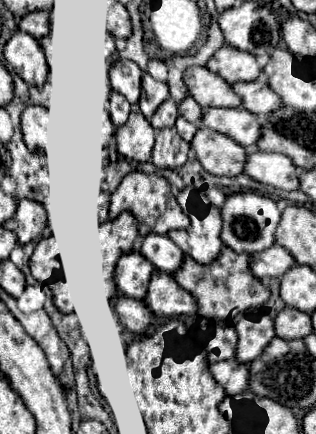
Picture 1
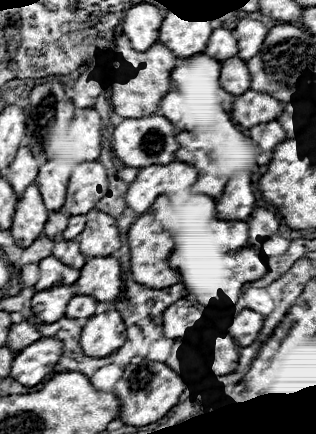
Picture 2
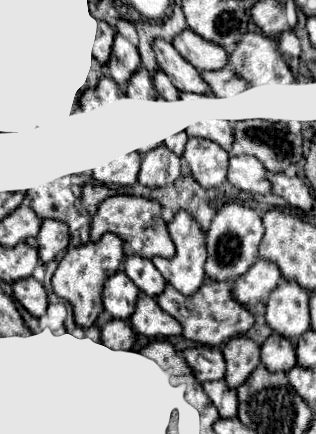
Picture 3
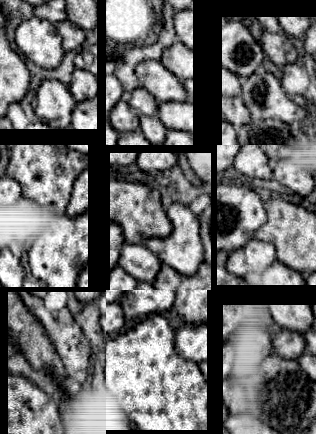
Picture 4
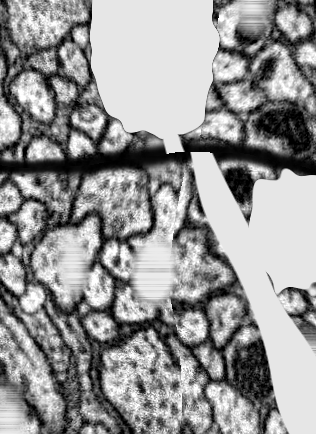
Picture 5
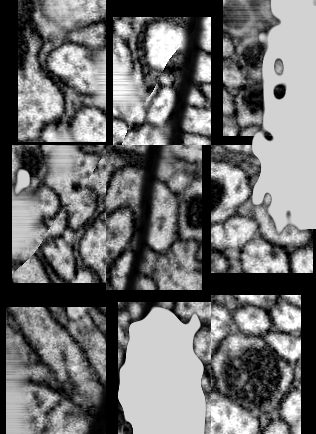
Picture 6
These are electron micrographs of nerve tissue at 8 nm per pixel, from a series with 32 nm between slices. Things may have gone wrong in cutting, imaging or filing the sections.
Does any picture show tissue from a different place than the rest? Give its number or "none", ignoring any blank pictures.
none

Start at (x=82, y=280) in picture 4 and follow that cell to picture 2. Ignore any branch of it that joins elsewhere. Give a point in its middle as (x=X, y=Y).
(x=220, y=235)

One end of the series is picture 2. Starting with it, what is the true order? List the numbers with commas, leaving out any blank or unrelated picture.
2, 1, 3, 5, 6, 4

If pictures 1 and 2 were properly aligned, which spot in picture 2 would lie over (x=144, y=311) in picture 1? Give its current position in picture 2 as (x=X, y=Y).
(x=256, y=219)

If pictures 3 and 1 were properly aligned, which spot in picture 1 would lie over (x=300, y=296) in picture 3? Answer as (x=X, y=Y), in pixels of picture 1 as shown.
(x=312, y=279)

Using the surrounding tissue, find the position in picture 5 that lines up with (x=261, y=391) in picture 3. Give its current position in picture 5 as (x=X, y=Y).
(x=247, y=348)

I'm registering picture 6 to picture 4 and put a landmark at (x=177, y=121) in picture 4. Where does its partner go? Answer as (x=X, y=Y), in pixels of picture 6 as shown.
(x=193, y=125)

